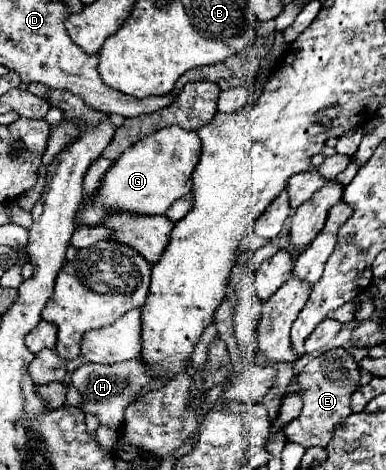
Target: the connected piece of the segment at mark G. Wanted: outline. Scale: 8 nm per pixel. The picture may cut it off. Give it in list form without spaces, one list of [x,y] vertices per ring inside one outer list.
[[[166,126],[144,140],[130,146],[104,174],[100,188],[80,202],[76,226],[100,226],[112,214],[138,214],[162,216],[170,204],[192,190],[192,172],[200,158],[200,138],[196,132],[186,132],[180,126]]]

